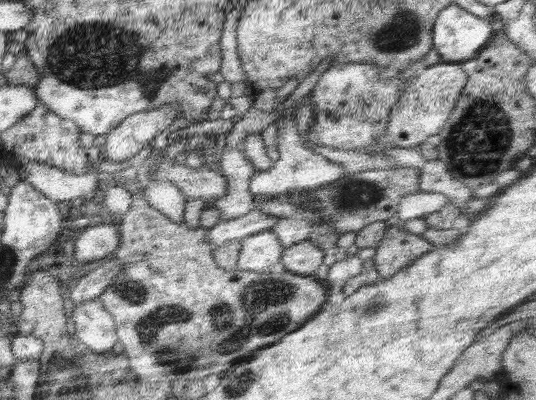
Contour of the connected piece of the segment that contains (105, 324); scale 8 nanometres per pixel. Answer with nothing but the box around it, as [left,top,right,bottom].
[70,298,117,353]

